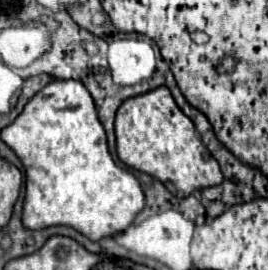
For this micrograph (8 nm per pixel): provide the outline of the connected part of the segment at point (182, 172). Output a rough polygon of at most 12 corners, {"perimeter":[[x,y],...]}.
{"perimeter":[[167,87],[115,117],[119,161],[179,199],[223,181]]}

